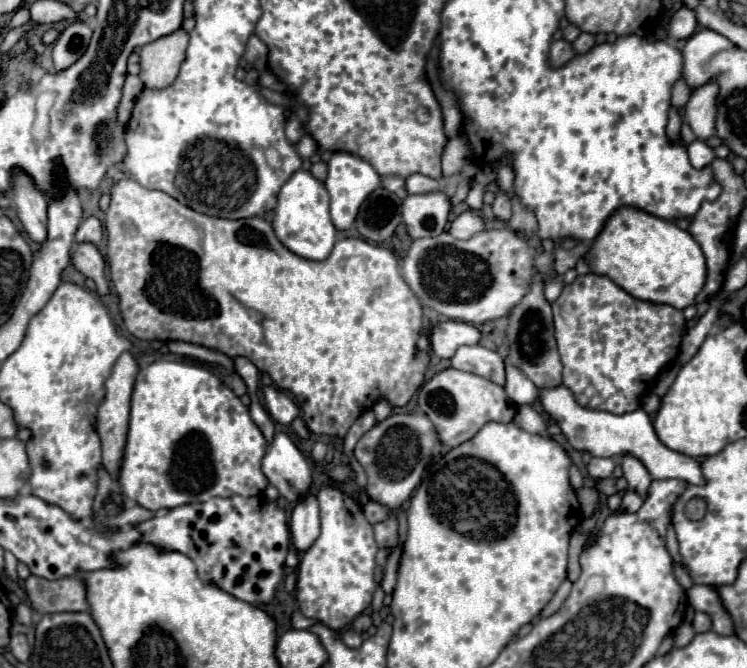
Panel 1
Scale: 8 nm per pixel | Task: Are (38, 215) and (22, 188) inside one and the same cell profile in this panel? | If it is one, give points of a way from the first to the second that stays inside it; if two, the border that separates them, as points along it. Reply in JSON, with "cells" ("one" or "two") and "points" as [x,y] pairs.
{"cells":"one","points":[[35,205]]}

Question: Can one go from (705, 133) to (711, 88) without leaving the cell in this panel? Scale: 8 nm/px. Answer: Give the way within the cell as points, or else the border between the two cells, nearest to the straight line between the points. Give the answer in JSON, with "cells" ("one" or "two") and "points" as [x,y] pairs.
{"cells":"one","points":[[709,111]]}

